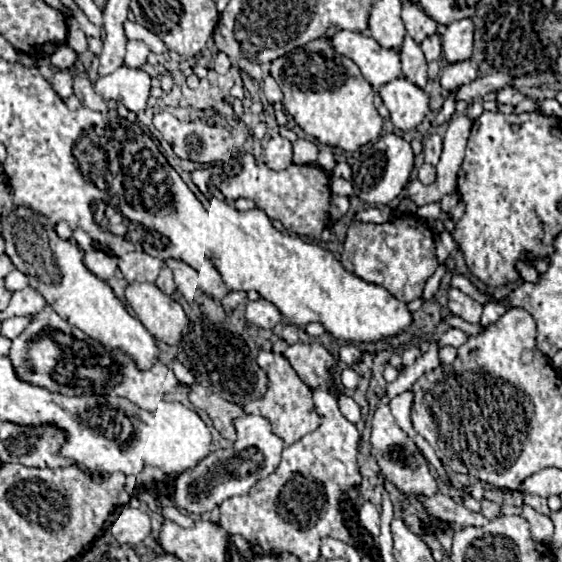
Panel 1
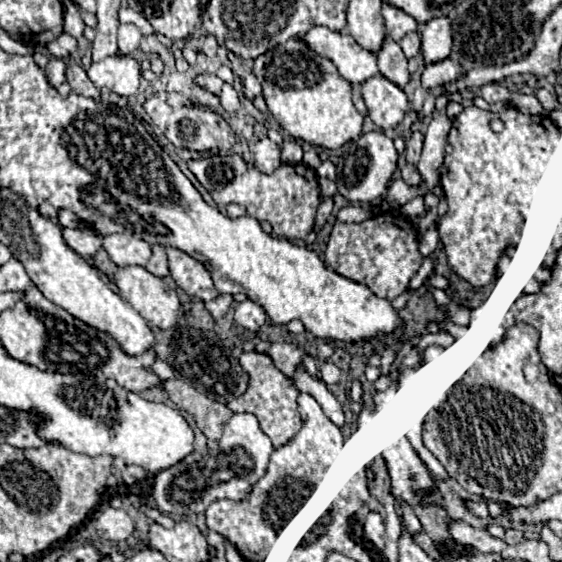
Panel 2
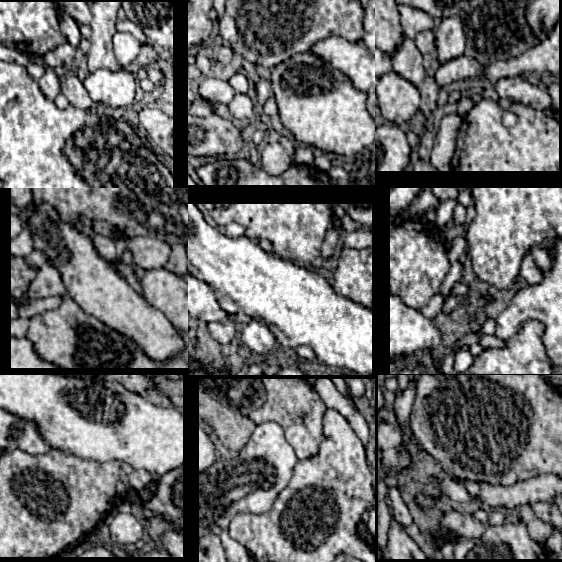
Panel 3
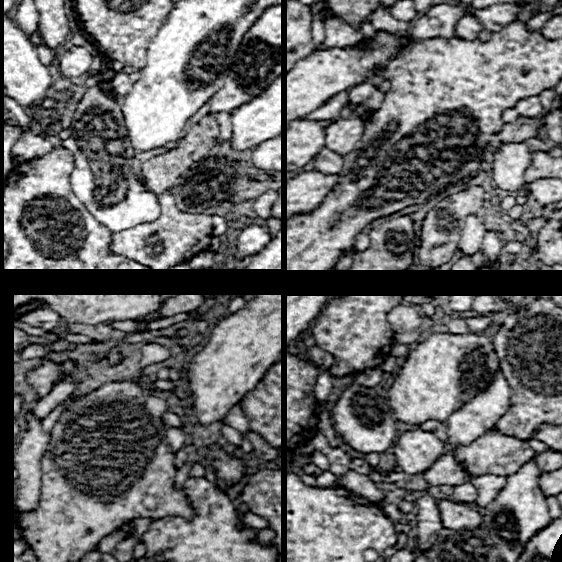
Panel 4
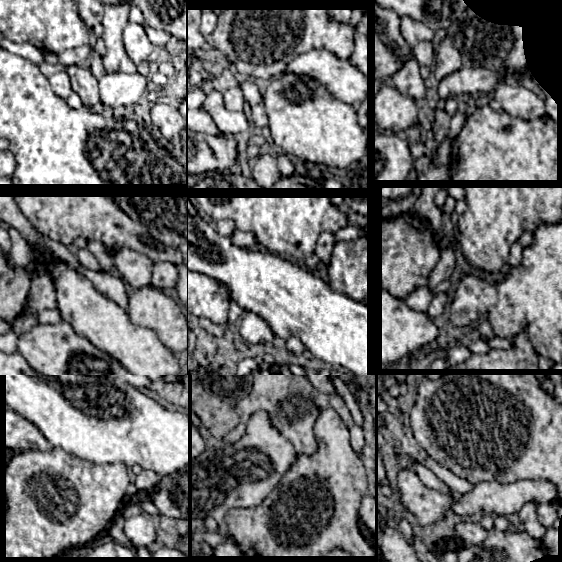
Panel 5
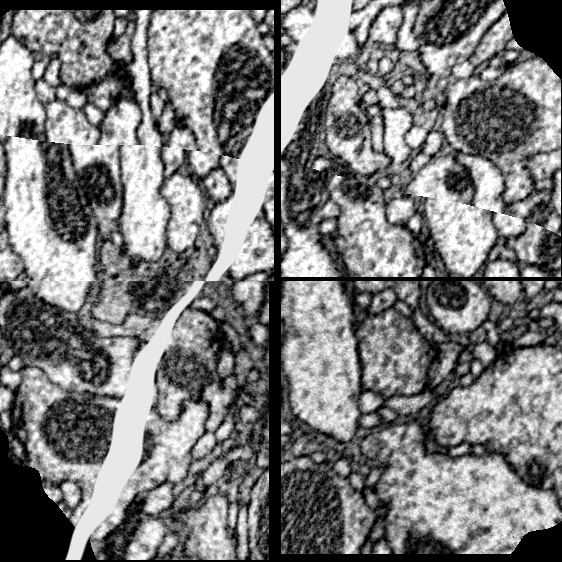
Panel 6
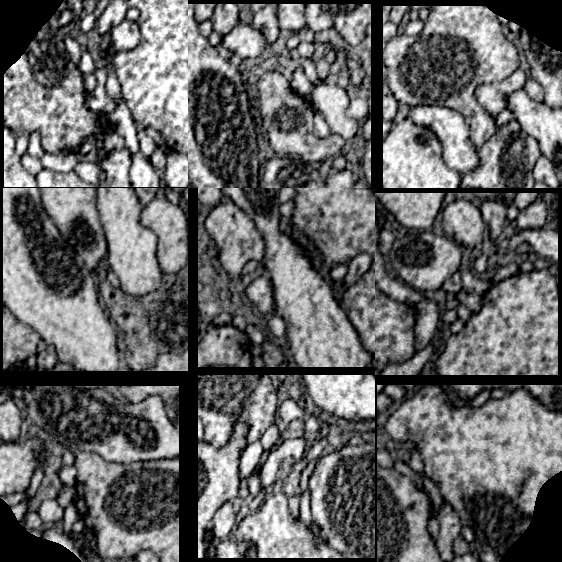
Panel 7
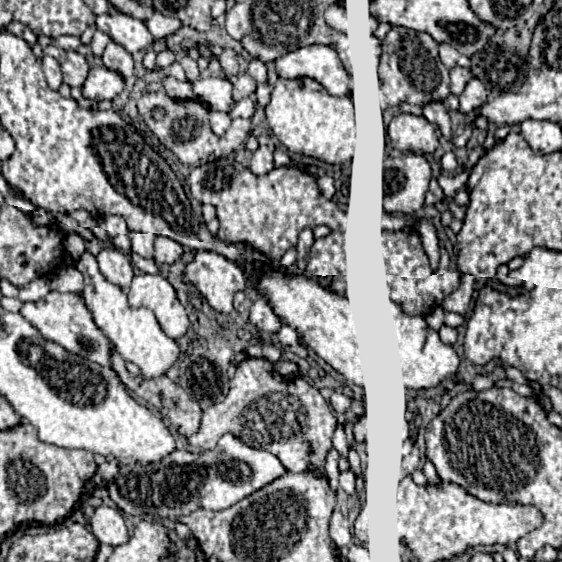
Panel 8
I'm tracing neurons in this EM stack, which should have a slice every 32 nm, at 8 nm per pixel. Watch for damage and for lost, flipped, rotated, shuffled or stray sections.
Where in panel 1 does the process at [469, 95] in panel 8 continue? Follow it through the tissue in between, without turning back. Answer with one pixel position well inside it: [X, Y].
[457, 41]

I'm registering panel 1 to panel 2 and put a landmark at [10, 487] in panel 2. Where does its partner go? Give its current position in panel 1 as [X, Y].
[23, 506]

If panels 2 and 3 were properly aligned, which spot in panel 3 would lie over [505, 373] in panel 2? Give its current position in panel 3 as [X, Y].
[511, 366]

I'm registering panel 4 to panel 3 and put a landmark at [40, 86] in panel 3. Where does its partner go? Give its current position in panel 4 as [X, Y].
[533, 99]

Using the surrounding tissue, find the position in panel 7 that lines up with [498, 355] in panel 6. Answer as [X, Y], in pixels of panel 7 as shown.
[482, 295]

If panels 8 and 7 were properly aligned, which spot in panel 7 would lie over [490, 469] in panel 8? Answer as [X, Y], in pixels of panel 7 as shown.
[358, 524]

